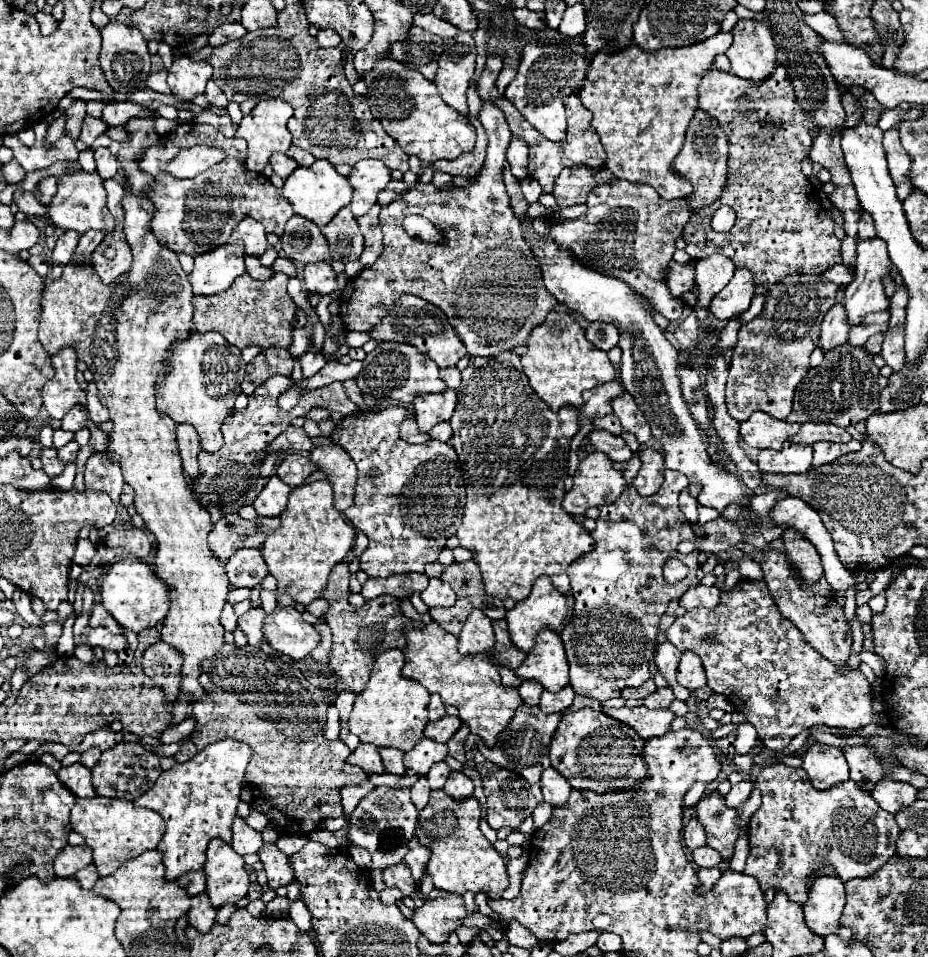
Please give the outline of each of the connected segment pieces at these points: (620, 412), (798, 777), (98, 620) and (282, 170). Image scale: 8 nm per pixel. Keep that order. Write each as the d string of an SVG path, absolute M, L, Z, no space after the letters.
M624 392L622 398L614 398L614 400L612 400L612 408L614 408L614 414L616 414L616 416L620 418L620 422L622 422L622 428L624 428L626 432L636 434L640 444L644 444L644 442L650 440L650 436L652 436L652 434L650 434L650 424L646 422L642 410L638 410L634 398L632 398L628 392Z
M772 764L762 768L756 782L762 792L762 806L752 816L748 826L750 856L746 860L744 874L754 876L762 890L784 890L792 902L804 904L812 886L810 878L818 876L820 868L832 866L834 876L838 876L842 882L848 882L852 878L872 876L896 854L896 840L900 828L894 816L882 810L868 792L856 786L856 782L848 780L832 786L830 790L816 790L806 778L804 768L792 768L784 764Z
M96 604L96 606L94 606L94 610L92 610L92 614L90 614L90 626L92 626L92 628L104 626L104 628L108 628L112 634L120 634L120 632L122 632L122 628L118 626L118 622L104 610L102 604Z
M272 154L270 156L270 166L274 168L274 172L280 178L288 178L288 174L292 174L298 168L298 162L286 154Z

